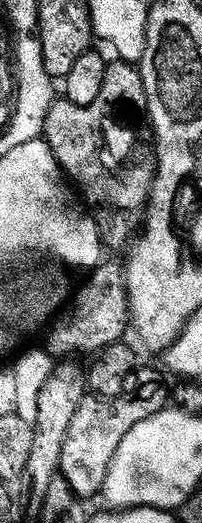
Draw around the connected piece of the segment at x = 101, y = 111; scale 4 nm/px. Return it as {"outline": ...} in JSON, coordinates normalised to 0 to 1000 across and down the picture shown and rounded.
{"outline":[[[559,113],[535,119],[520,132],[515,153],[500,155],[480,185],[431,203],[366,201],[327,185],[277,187],[252,207],[233,210],[203,252],[208,264],[252,279],[252,291],[267,293],[297,319],[342,337],[347,348],[381,365],[391,356],[416,380],[406,386],[470,428],[490,432],[490,455],[515,474],[624,474],[693,440],[713,396],[728,392],[728,379],[708,375],[708,358],[668,358],[668,350],[629,350],[629,358],[589,358],[589,342],[550,342],[550,335],[530,335],[525,325],[495,325],[495,235],[540,224],[530,220],[609,189],[649,201],[703,203],[723,195],[713,159],[698,155],[673,122],[634,115]]]}

